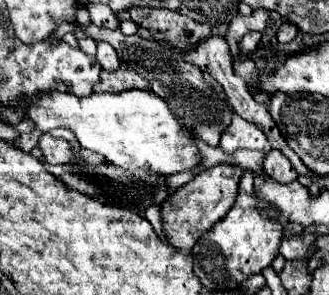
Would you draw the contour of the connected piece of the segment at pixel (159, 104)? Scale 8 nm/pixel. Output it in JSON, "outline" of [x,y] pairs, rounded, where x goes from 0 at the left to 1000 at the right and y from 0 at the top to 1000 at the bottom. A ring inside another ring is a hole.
{"outline":[[[392,302],[374,315],[283,315],[277,329],[119,322],[119,336],[106,342],[106,363],[94,363],[82,397],[100,403],[112,437],[131,451],[149,451],[155,437],[173,437],[173,431],[216,437],[258,505],[307,519],[331,553],[374,566],[374,573],[453,573],[489,600],[508,600],[544,580],[593,573],[611,553],[611,519],[587,471],[587,451],[568,444],[544,417],[544,403],[532,403],[508,342],[471,322],[465,308]]]}

